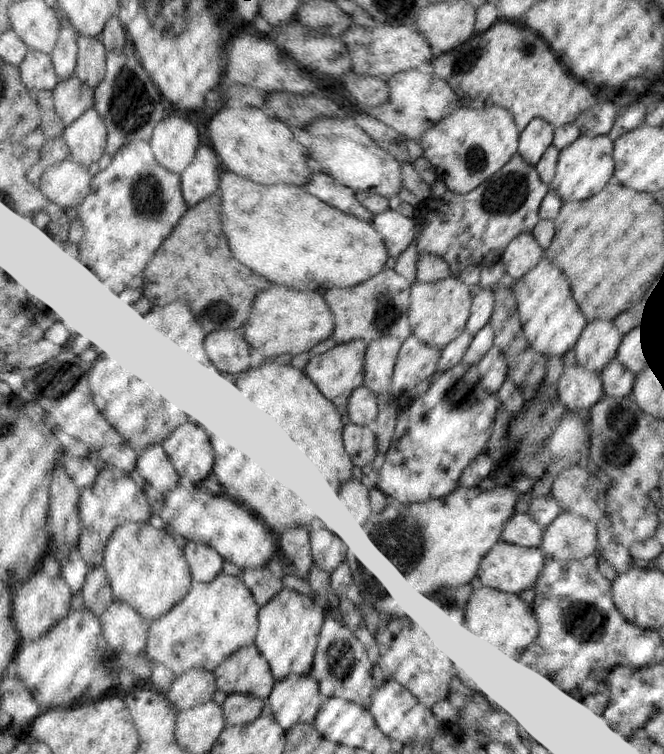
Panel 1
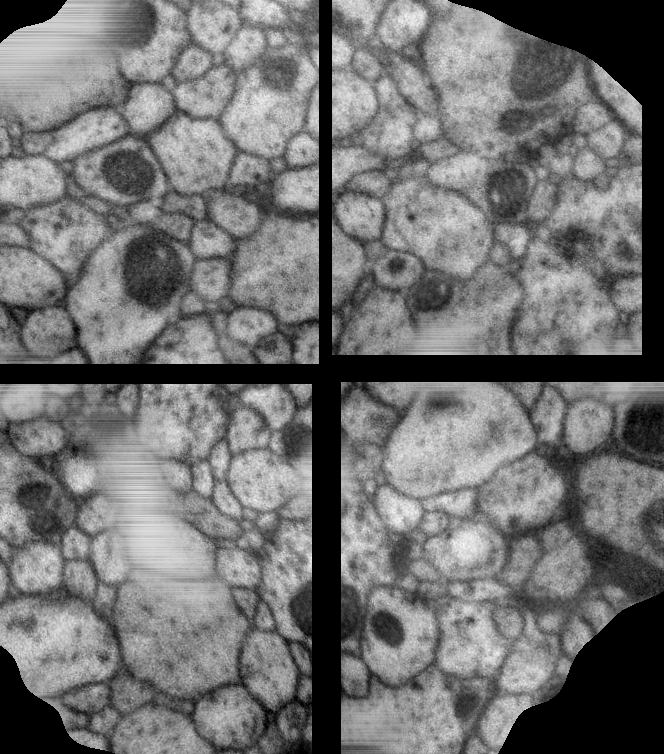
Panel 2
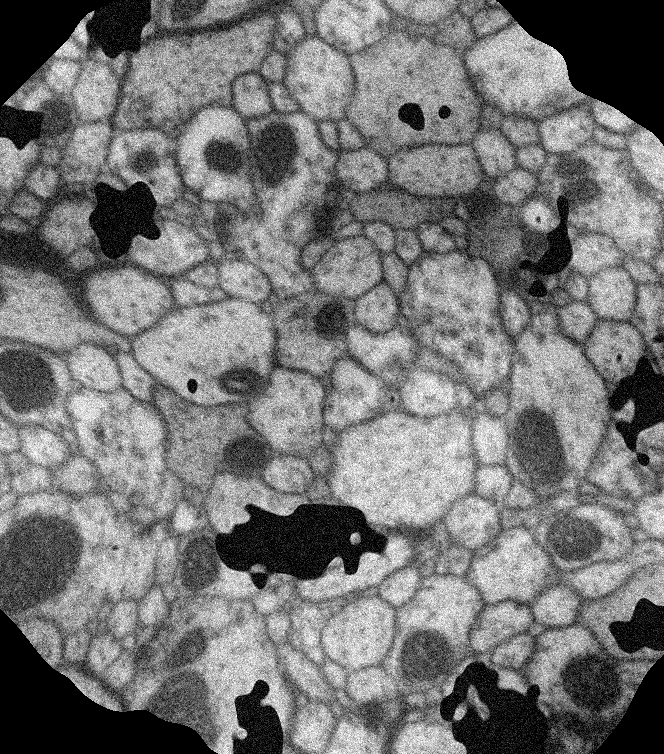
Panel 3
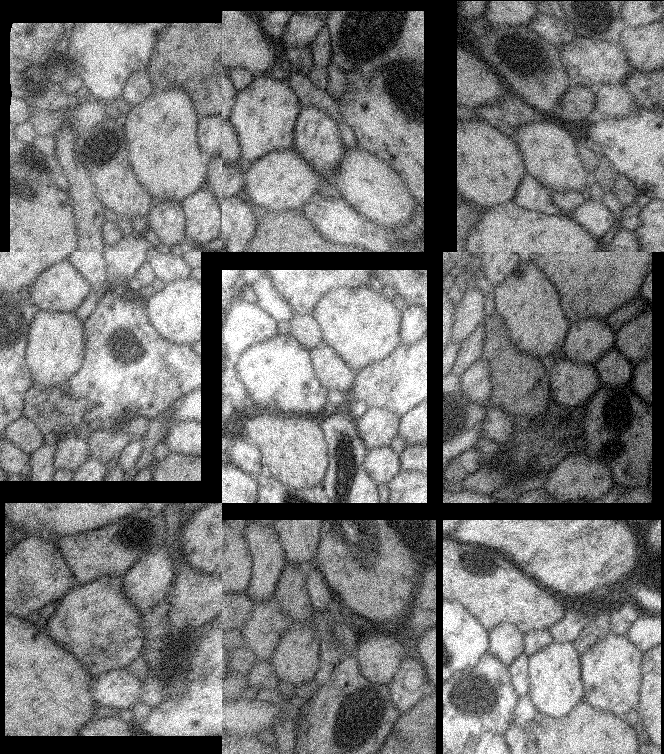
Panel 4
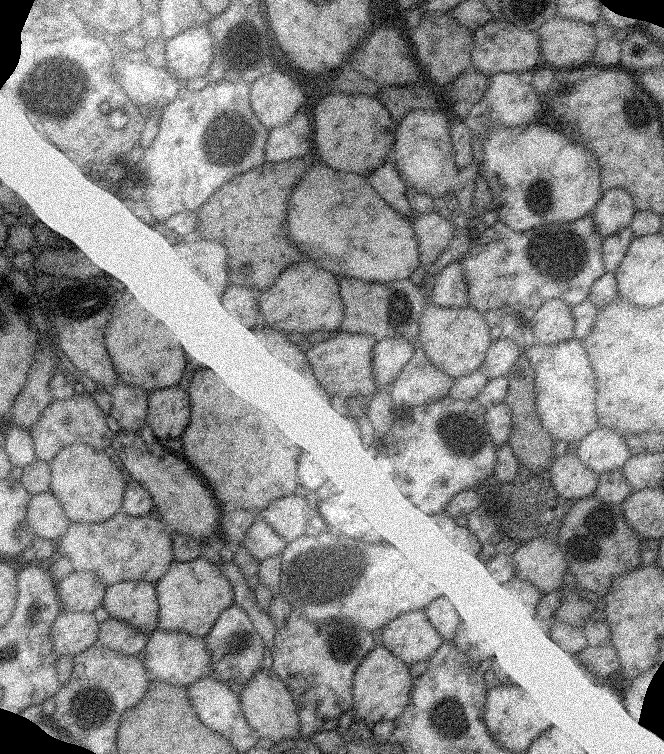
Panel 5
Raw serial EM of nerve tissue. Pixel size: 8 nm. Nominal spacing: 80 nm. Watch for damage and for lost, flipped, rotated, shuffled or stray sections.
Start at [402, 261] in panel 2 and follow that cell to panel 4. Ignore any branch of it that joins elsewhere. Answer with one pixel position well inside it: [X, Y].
[215, 134]

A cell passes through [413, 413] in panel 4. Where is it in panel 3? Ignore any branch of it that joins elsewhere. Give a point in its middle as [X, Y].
[499, 620]

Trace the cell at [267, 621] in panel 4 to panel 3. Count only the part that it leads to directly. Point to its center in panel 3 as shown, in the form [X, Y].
[5, 432]

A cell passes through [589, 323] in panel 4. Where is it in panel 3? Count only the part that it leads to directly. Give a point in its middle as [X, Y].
[495, 153]

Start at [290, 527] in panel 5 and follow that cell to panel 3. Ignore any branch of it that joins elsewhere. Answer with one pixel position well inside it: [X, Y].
[490, 437]

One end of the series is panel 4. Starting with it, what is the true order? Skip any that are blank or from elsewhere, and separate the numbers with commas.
4, 5, 1, 2, 3

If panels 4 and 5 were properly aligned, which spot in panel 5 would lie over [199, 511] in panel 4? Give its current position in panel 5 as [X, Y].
[445, 307]

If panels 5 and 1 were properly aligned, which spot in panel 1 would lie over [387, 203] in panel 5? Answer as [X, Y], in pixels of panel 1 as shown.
[334, 207]

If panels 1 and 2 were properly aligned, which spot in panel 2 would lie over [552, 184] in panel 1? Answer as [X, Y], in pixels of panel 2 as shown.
[281, 644]

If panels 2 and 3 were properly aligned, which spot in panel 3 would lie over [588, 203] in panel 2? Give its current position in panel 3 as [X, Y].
[120, 571]

